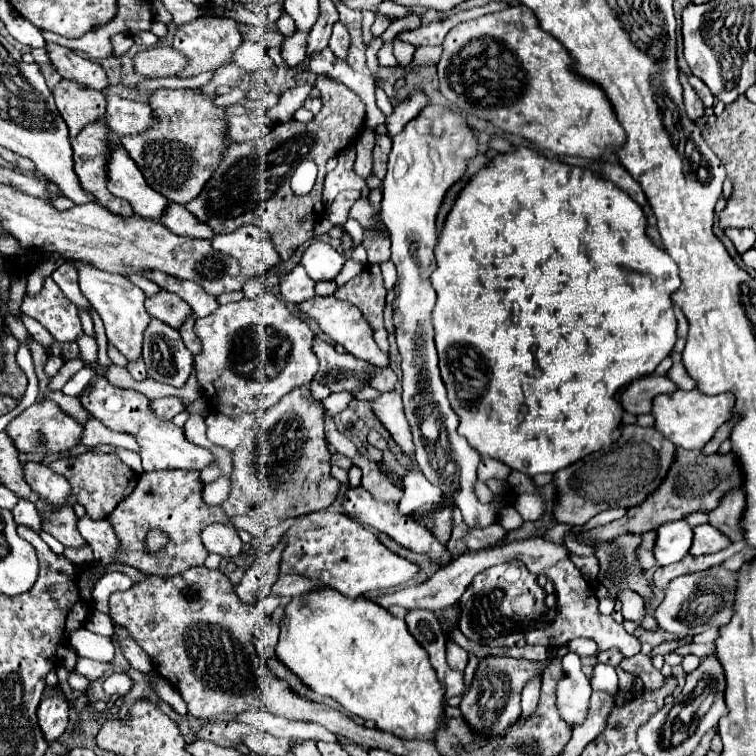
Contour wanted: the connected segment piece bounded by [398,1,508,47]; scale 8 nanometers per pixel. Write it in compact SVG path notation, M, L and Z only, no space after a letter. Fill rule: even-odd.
M490 1L488 5L482 5L482 7L474 7L474 9L468 9L468 11L460 11L460 13L454 13L450 15L448 19L442 19L442 21L432 21L430 25L424 25L416 31L404 31L398 35L400 41L404 43L410 43L414 47L420 47L420 45L442 45L446 33L456 27L458 23L462 21L470 21L470 19L476 19L476 17L482 17L486 13L496 13L496 11L502 11L506 9L508 3L504 1Z

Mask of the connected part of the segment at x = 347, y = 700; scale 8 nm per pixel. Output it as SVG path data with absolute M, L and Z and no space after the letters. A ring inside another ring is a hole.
M330 587L322 589L322 593L308 593L304 597L304 603L306 613L292 621L288 615L284 619L276 649L278 661L284 663L306 687L310 687L318 695L338 701L348 713L356 717L372 719L376 723L376 729L402 739L434 741L434 733L440 727L446 727L444 687L438 681L434 667L426 657L426 651L414 641L414 637L410 637L406 623L390 615L374 601L368 601L366 597L348 599Z

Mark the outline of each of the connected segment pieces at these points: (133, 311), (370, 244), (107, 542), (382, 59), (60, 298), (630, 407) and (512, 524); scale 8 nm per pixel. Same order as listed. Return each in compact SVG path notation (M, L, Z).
M78 261L74 265L76 265L78 275L80 275L80 291L90 301L90 305L98 311L98 315L102 317L108 341L114 343L120 349L120 353L126 355L126 359L138 357L138 353L142 349L144 331L146 331L146 327L150 325L150 319L152 319L148 315L148 311L144 309L146 295L142 293L142 289L132 285L122 275L114 275L114 273L94 269L94 267L90 267L90 265L82 263L82 261Z
M364 231L364 247L368 251L368 263L384 263L390 259L390 239L374 233L374 231Z
M80 517L76 523L78 533L84 537L84 541L92 547L94 551L94 561L98 565L108 565L114 561L114 553L120 549L118 539L112 531L110 521L90 521L90 517Z
M386 41L382 45L382 49L378 51L378 63L380 63L380 67L396 67L398 65L398 61L392 53L392 41Z
M52 277L44 279L40 293L26 295L20 309L46 327L56 341L76 341L84 333L76 305L64 297Z
M650 375L634 381L624 393L622 393L622 405L628 413L644 415L652 411L652 399L660 393L674 393L678 387L676 383L666 375Z
M506 507L506 509L502 509L502 511L500 511L498 523L500 523L500 525L506 529L506 531L512 531L512 529L518 529L518 527L522 527L524 519L518 515L518 511L516 511L516 509L512 509L512 507Z

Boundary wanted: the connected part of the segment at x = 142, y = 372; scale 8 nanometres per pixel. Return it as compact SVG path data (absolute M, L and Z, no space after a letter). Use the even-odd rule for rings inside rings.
M138 357L136 361L128 361L128 371L136 381L144 381L146 379L146 365L144 359Z

